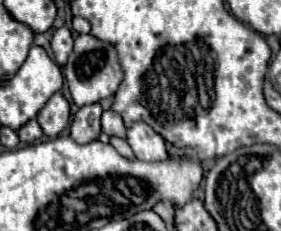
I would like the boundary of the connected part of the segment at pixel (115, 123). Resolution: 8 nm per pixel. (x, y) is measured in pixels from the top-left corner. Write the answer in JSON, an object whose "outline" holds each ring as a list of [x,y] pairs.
{"outline":[[[105,110],[101,116],[101,128],[103,132],[107,132],[109,136],[121,136],[125,138],[125,124],[119,118],[119,114],[115,114],[115,110]]]}

